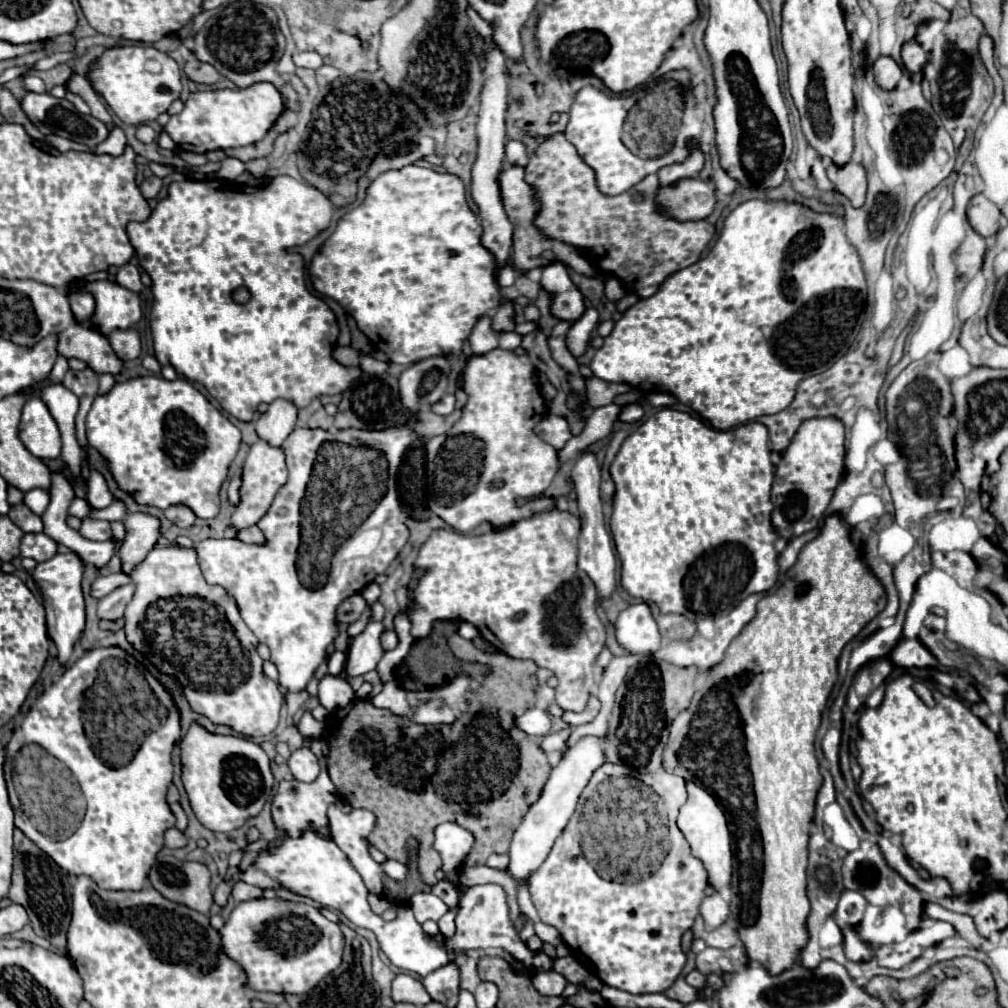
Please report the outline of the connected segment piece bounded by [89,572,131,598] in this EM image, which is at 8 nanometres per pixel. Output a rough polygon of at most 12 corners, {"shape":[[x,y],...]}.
{"shape":[[123,572],[97,576],[91,582],[91,596],[103,598],[131,578]]}

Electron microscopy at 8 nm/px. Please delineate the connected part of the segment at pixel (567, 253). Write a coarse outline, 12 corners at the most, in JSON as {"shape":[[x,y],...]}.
{"shape":[[505,166],[497,184],[513,224],[513,264],[531,270],[565,260],[593,276],[581,252],[535,224],[539,202],[525,168]]}

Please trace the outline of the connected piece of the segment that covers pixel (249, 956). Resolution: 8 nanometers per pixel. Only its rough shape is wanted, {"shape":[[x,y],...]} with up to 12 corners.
{"shape":[[283,898],[219,932],[257,992],[307,992],[341,964],[339,924]]}

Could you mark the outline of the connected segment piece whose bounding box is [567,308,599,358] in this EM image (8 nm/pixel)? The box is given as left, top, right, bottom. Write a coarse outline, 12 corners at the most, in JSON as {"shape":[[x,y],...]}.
{"shape":[[587,308],[573,322],[567,348],[575,358],[585,354],[599,312]]}

